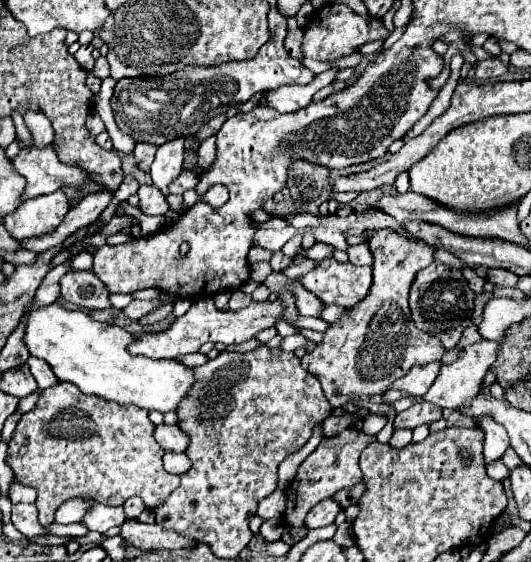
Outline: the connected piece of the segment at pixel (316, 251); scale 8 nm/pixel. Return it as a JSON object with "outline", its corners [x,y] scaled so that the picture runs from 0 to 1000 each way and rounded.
{"outline":[[[595,431],[582,443],[571,443],[569,440],[563,440],[557,452],[571,452],[580,461],[599,464],[618,456],[625,456],[627,438],[605,432],[605,431]]]}

